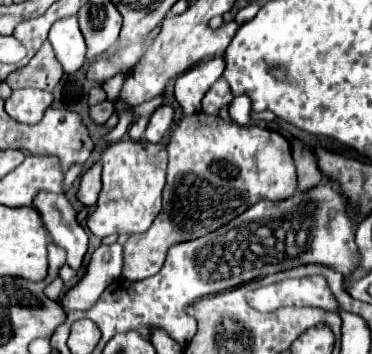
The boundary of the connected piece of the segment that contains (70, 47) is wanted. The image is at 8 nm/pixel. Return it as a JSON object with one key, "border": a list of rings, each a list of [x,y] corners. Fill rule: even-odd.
{"border":[[[64,17],[64,19],[56,21],[50,29],[48,39],[66,73],[74,73],[84,65],[86,45],[84,45],[84,37],[78,29],[76,17]]]}

